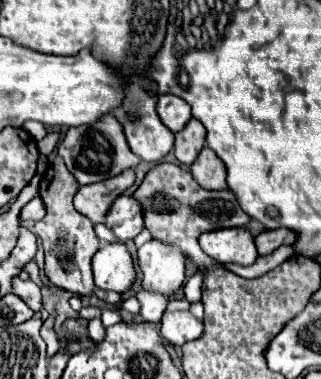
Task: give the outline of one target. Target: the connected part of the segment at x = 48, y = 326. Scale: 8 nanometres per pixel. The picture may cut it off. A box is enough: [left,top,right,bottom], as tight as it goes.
[40,319,58,357]

